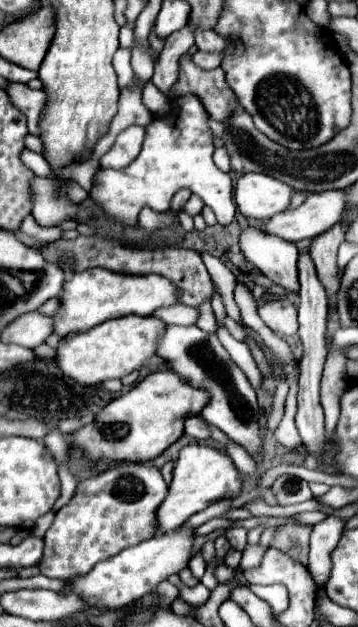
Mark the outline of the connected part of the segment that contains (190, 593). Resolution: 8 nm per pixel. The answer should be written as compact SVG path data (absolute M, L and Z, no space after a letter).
M169 576L169 582L175 584L175 586L179 588L179 596L181 596L185 602L189 602L191 606L199 606L199 604L207 602L207 598L211 596L211 590L205 588L201 582L199 582L195 588L187 588L187 586L183 586L181 580L179 580L179 576Z

